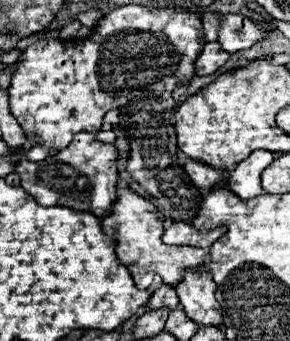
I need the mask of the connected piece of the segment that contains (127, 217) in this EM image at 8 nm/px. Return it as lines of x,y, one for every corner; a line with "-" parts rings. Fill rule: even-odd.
128,187
118,189
118,201
114,203
112,213
102,219
102,229
112,239
118,241
116,255
124,263
124,267
128,267
138,289
148,289
154,275
160,275
166,285
176,287
178,283
182,283
184,271
200,269
208,257
208,249
186,247
186,245
164,245
162,243
162,233
164,233
162,213
148,199
136,195

